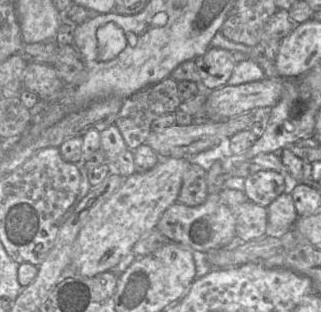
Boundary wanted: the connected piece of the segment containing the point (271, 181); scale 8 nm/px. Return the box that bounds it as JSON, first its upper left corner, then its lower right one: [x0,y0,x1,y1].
[244,166,299,208]

